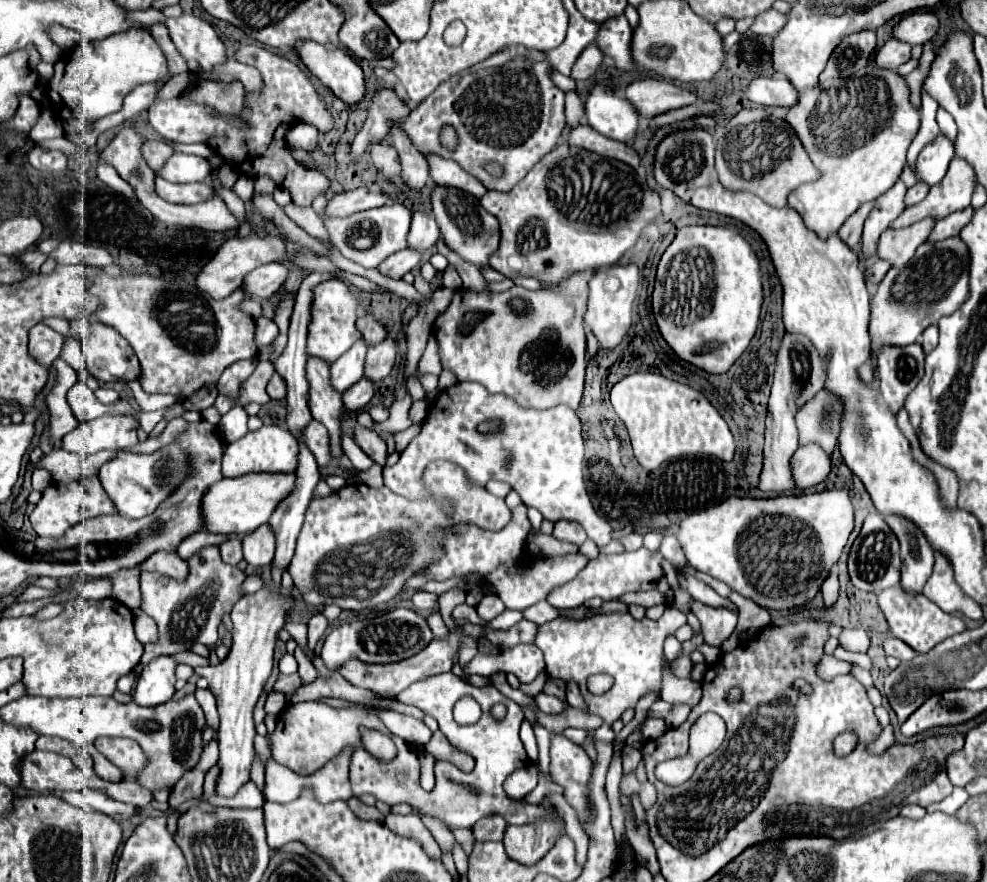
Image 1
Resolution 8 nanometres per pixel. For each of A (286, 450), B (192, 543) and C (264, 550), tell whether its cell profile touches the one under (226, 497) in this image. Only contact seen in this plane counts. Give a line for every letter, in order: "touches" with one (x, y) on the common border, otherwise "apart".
A: touches (259, 472)
B: touches (220, 533)
C: touches (254, 530)

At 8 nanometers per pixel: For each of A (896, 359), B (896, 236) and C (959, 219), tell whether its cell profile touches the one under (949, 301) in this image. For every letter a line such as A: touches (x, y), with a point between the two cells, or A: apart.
A: touches (897, 345)
B: touches (910, 258)
C: touches (943, 239)

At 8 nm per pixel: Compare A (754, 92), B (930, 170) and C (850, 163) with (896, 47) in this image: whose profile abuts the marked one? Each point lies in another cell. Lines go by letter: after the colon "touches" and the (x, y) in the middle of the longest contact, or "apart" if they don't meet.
A: apart
B: apart
C: touches (883, 67)

